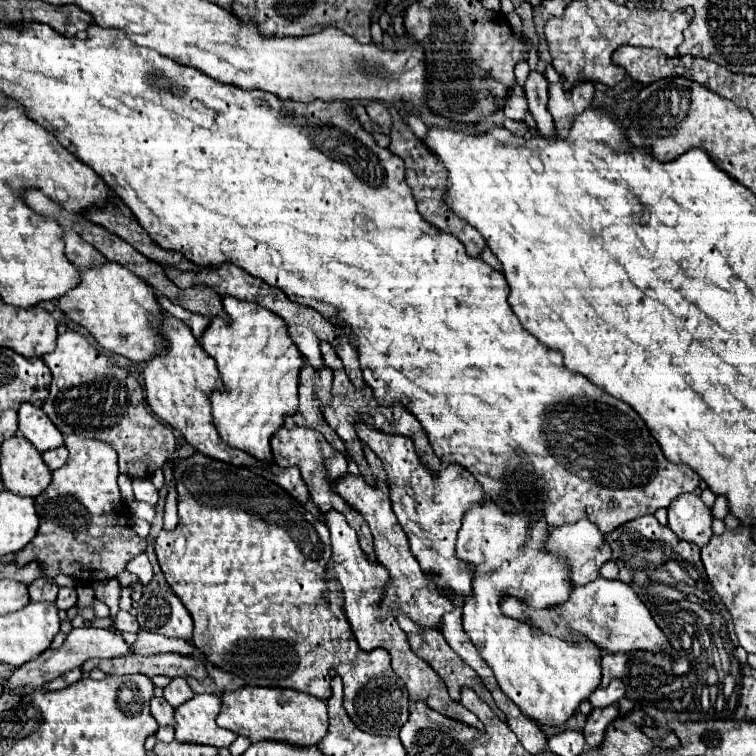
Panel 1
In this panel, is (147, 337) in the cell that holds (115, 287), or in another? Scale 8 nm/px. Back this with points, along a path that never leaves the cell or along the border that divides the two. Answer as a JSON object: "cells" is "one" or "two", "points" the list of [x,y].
{"cells":"one","points":[[126,313]]}

